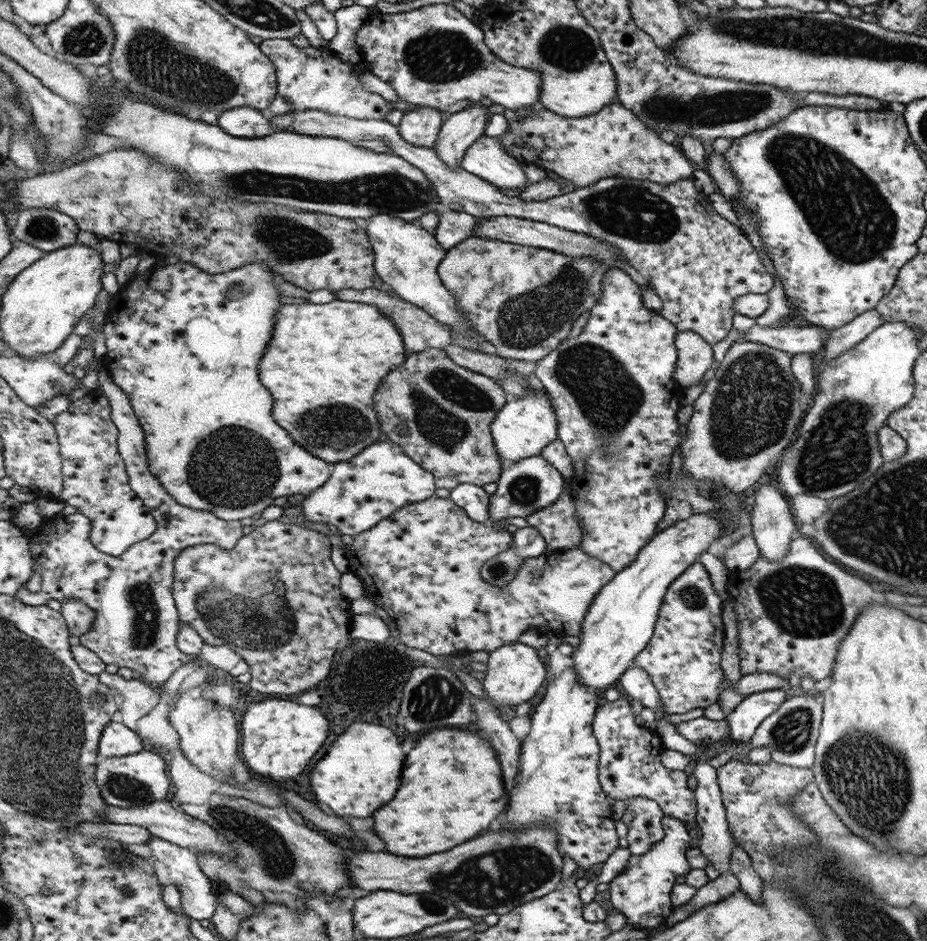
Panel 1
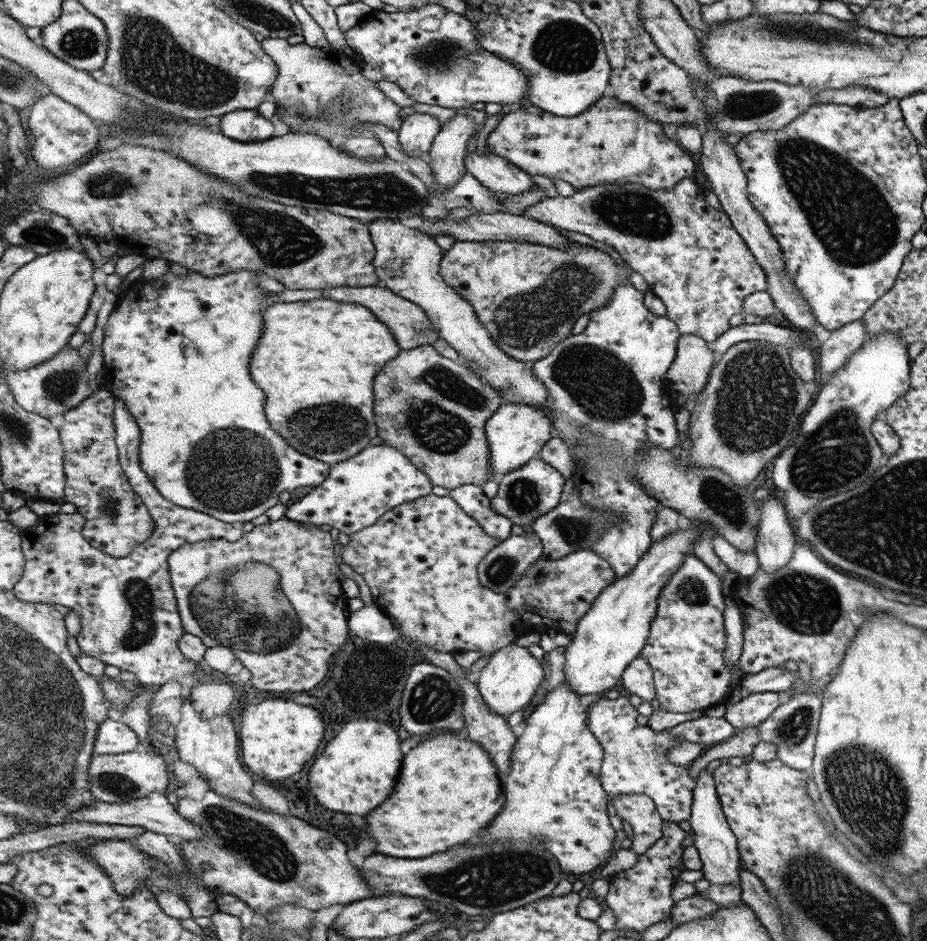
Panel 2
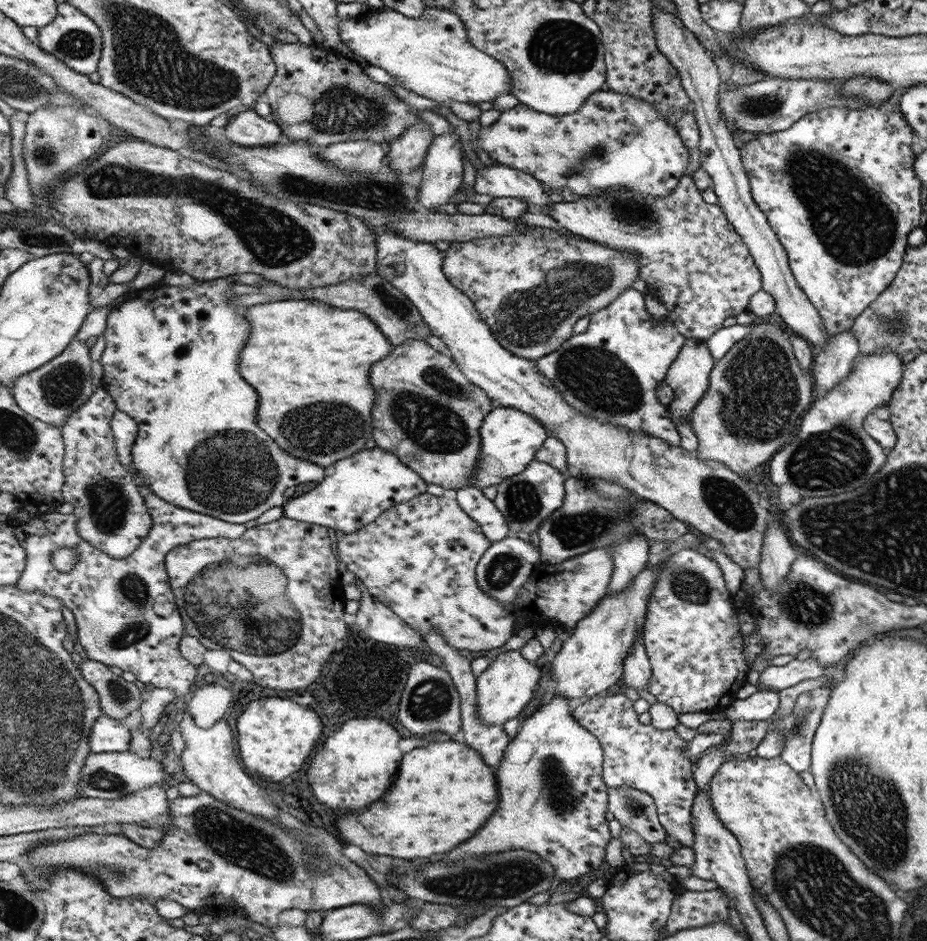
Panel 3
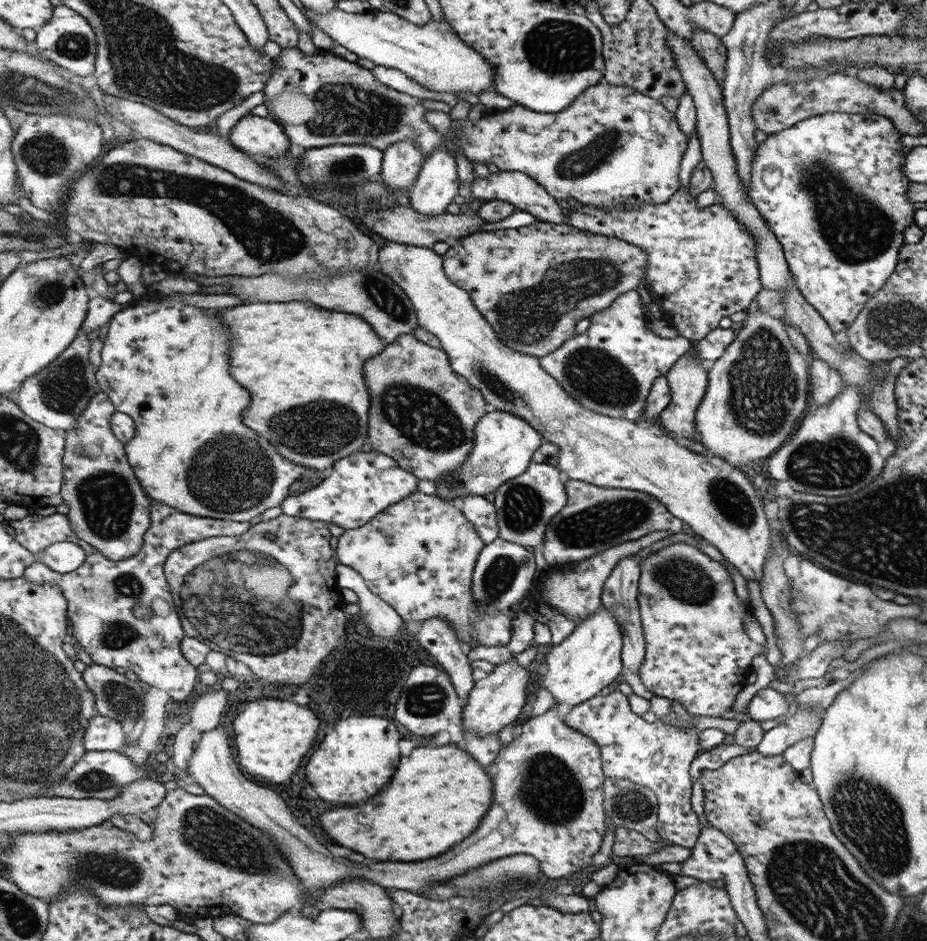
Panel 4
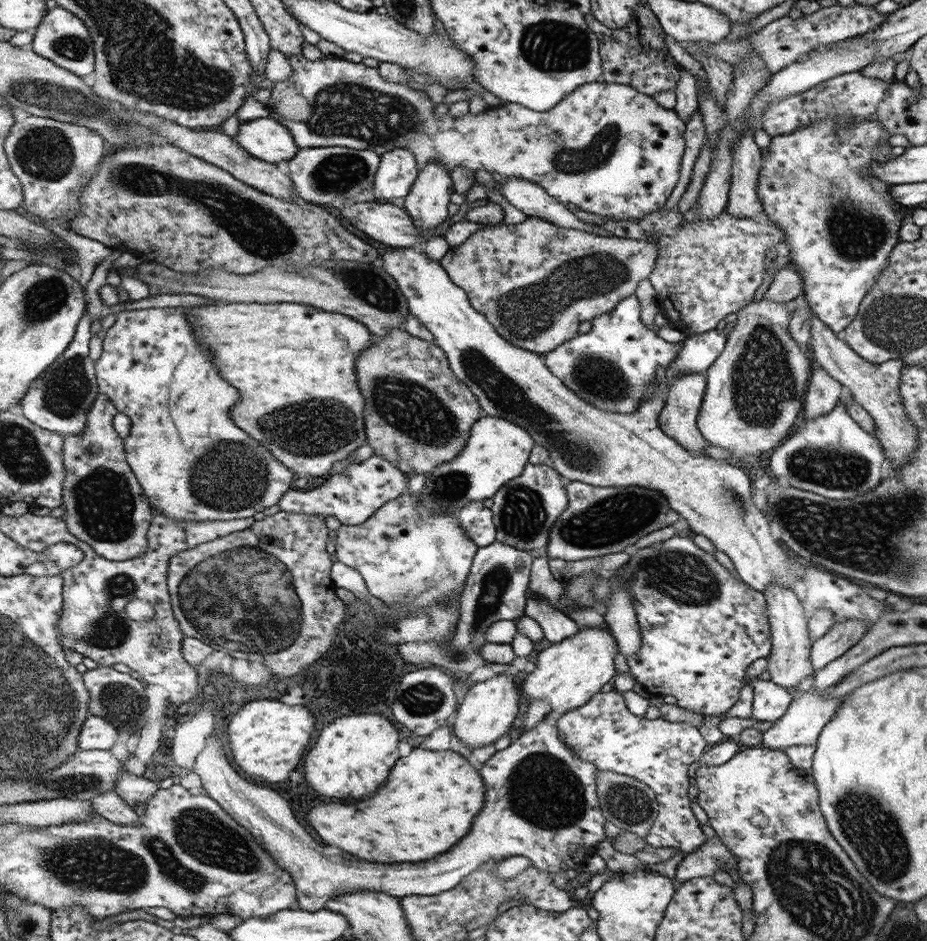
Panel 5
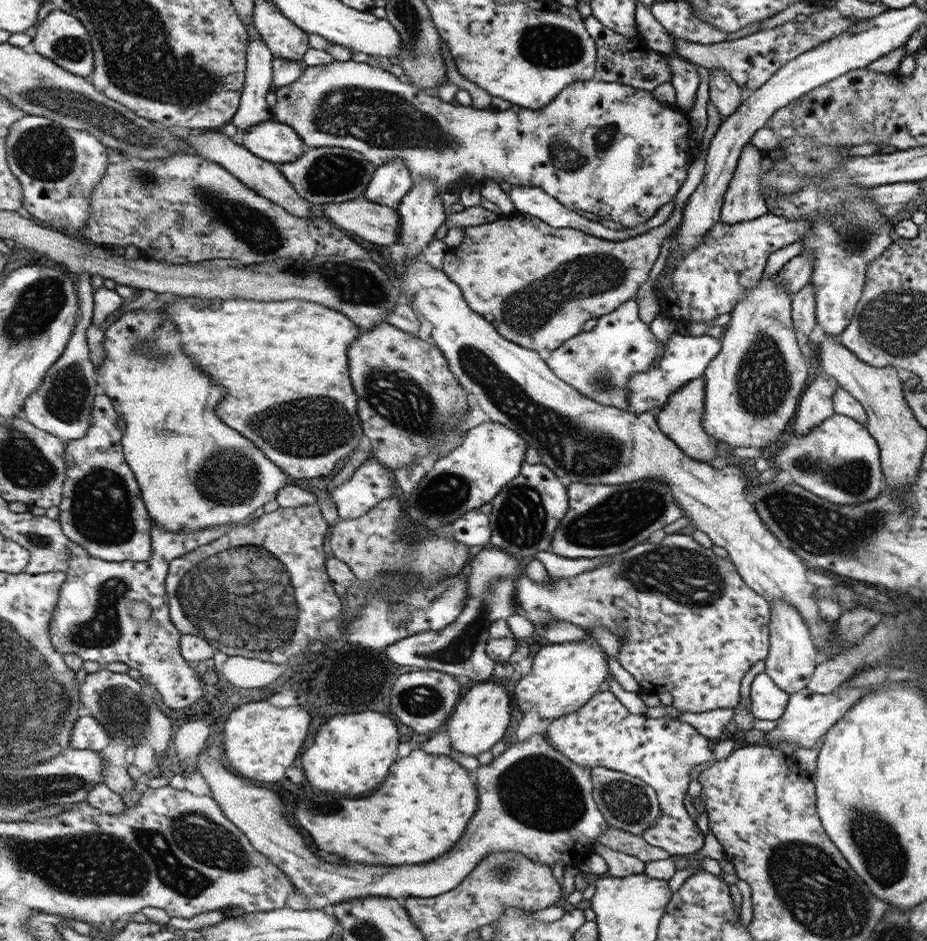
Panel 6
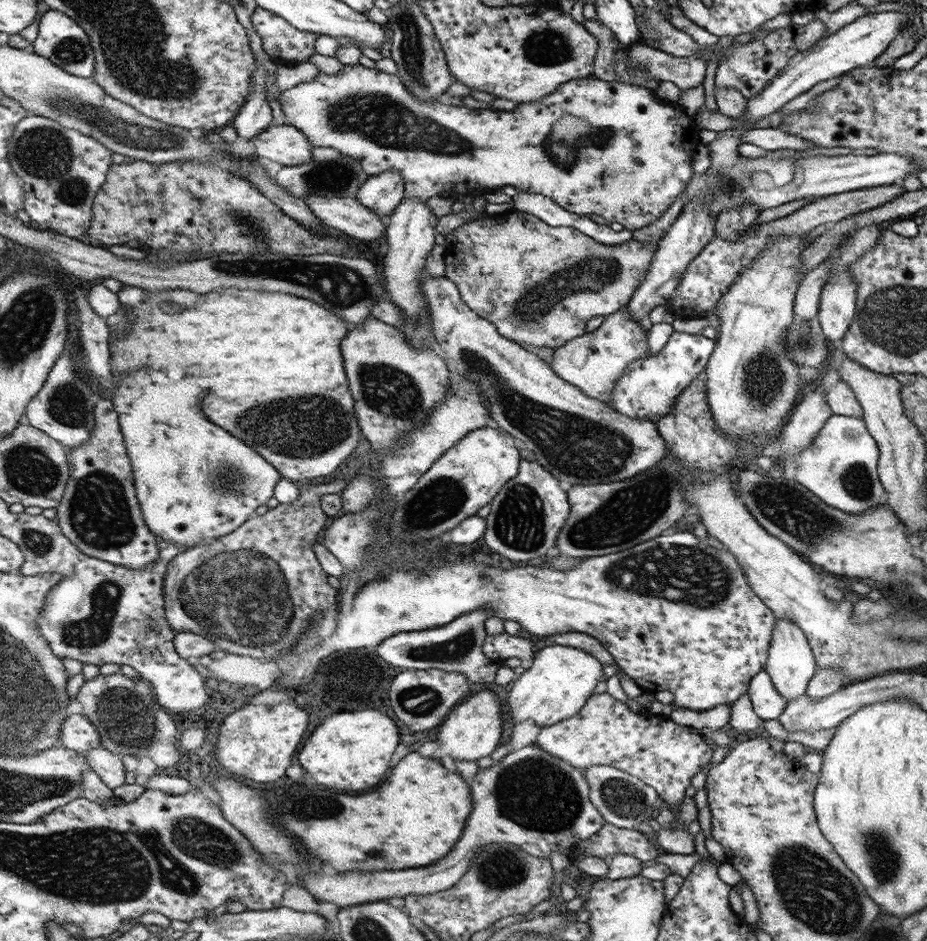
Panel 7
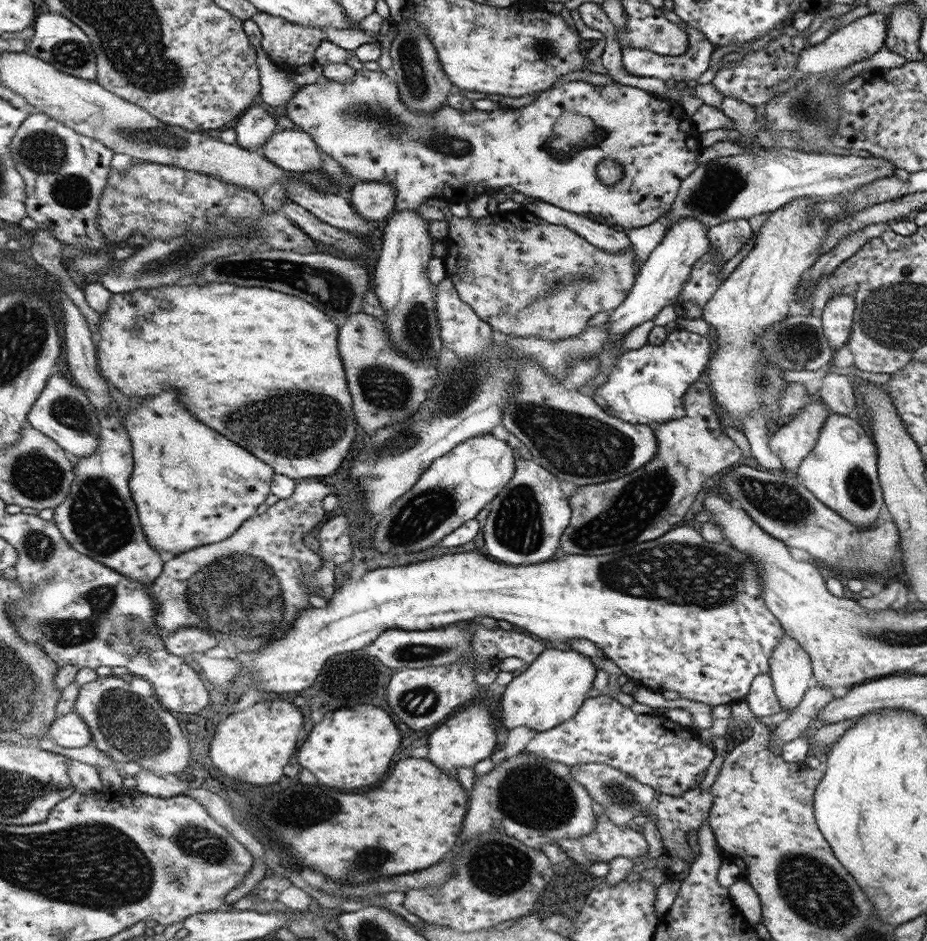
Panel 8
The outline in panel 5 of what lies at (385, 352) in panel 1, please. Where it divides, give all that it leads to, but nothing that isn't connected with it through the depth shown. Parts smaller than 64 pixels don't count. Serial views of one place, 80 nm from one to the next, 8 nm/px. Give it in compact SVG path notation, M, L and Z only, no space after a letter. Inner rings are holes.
M216 301L212 305L205 304L194 308L186 308L185 313L192 328L196 330L196 336L208 344L214 350L216 356L216 364L222 372L222 376L226 376L226 380L230 380L230 384L234 384L242 396L242 400L232 408L232 416L234 422L240 428L246 428L246 432L250 432L250 436L259 440L265 448L268 448L271 453L282 464L285 464L291 471L294 471L297 476L303 474L310 474L312 476L330 476L334 472L334 464L342 464L342 460L351 460L355 456L359 448L368 444L369 435L366 432L366 420L362 418L364 412L364 398L360 394L358 382L356 382L356 358L362 350L366 350L368 346L373 343L374 336L367 330L366 326L361 322L352 320L351 316L344 316L334 312L325 312L320 308L314 306L306 306L306 304L295 303L273 303L273 304L259 304L259 303L226 303Z

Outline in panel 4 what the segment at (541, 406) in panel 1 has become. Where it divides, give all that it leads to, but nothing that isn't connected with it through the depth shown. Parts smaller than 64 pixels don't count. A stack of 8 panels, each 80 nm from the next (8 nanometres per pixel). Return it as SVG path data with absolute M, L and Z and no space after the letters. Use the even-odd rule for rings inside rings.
M491 410L481 418L475 427L474 445L467 462L453 474L434 480L437 489L434 495L453 500L456 506L462 505L466 495L484 496L510 479L524 474L533 462L533 455L541 448L543 436L522 417L514 413Z

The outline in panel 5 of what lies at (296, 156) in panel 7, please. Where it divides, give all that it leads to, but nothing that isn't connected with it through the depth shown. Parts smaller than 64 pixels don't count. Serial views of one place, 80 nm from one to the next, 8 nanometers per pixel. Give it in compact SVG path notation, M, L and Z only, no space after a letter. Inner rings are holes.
M273 116L240 124L234 139L248 154L268 163L283 165L299 151L294 133Z

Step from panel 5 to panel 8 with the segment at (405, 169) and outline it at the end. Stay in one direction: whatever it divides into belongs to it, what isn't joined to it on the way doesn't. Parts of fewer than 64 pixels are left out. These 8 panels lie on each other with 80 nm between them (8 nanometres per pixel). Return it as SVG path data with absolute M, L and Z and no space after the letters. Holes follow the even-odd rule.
M360 181L351 192L350 204L362 217L373 220L389 218L394 213L396 188L380 181Z

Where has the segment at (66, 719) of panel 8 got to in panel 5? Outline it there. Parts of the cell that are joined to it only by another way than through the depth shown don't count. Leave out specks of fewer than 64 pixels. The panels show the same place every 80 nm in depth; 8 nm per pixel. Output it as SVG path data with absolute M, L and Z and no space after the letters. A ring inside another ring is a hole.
M89 716L81 728L80 750L110 751L119 738L119 729L100 716Z

